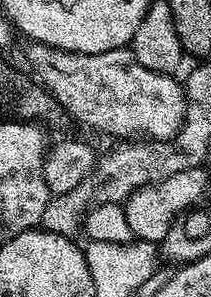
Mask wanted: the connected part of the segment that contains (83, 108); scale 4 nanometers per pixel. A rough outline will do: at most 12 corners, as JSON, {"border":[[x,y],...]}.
{"border":[[29,42],[42,87],[113,140],[172,140],[185,87],[132,49]]}

